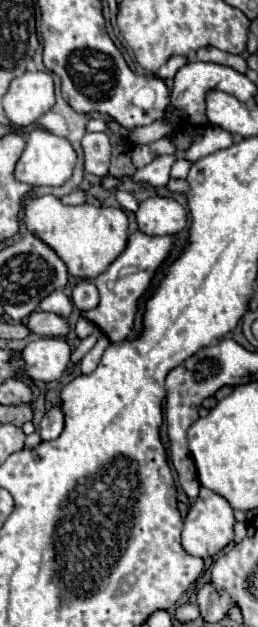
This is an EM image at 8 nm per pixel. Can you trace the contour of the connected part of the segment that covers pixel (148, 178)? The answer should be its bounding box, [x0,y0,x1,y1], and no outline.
[132,155,176,187]

